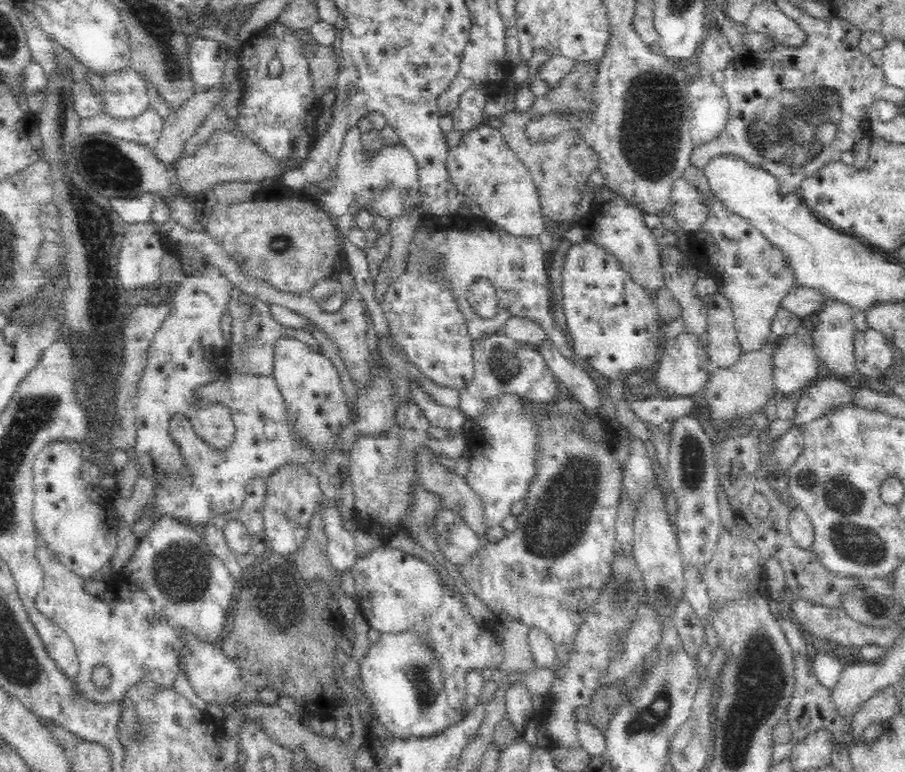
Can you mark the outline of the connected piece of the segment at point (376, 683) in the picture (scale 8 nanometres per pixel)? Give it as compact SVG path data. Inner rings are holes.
M426 616L426 624L410 624L402 630L380 631L379 638L368 645L365 658L360 662L361 678L374 707L378 710L378 717L396 737L436 735L454 724L462 724L462 720L466 720L470 710L478 704L483 688L482 671L468 670L466 702L460 711L449 708L444 668L441 668L440 660L429 644L432 636L430 618L432 616Z

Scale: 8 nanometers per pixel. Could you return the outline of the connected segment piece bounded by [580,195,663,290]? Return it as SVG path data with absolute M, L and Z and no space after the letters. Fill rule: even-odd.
M616 195L610 200L604 201L598 208L580 222L580 229L585 236L585 241L594 245L605 247L612 252L638 284L656 290L663 284L661 274L661 259L657 248L657 241L652 230L645 223L645 215L642 210L622 195Z

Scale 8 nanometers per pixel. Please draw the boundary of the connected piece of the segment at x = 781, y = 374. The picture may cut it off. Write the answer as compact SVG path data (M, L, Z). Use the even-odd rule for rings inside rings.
M810 335L788 338L777 352L777 378L780 396L796 396L812 387L818 376L818 355Z

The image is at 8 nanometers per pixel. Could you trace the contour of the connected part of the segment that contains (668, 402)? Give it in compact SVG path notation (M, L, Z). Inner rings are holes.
M674 396L673 398L656 397L635 400L630 404L635 414L641 419L660 424L664 420L679 418L696 405L696 396Z

